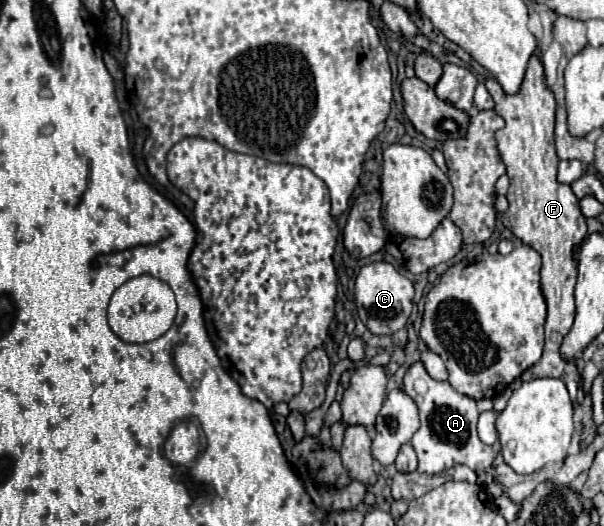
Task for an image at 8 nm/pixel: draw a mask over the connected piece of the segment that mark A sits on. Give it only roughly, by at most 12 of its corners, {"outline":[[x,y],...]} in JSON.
{"outline":[[422,362],[404,392],[420,410],[410,444],[418,472],[490,468],[476,402],[436,382]]}

